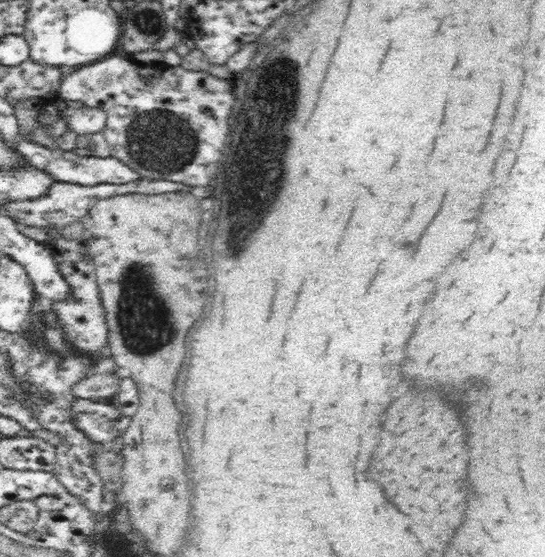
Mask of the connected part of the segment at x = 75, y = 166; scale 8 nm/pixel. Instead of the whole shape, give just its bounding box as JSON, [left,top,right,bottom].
[16,139,138,186]

